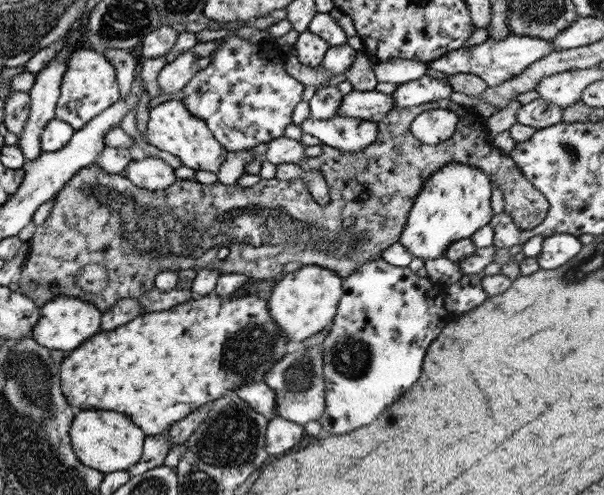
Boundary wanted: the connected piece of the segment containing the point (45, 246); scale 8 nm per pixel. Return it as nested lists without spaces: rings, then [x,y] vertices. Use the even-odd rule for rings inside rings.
[[[437,99],[431,103],[423,103],[411,108],[393,108],[391,109],[384,117],[384,120],[379,122],[379,135],[375,139],[373,144],[370,144],[367,148],[363,150],[358,150],[357,152],[345,152],[339,150],[338,148],[331,148],[326,144],[322,143],[322,153],[317,158],[305,158],[300,162],[300,167],[304,172],[317,171],[323,175],[327,186],[329,186],[329,191],[331,193],[331,200],[327,206],[320,206],[317,204],[311,193],[307,191],[305,187],[305,181],[303,178],[299,177],[298,179],[293,180],[277,180],[273,178],[272,180],[260,180],[258,184],[255,184],[253,187],[241,187],[236,183],[233,185],[223,185],[222,183],[215,183],[213,185],[209,184],[200,184],[195,181],[195,178],[191,180],[175,180],[175,183],[169,186],[167,189],[159,191],[149,191],[144,190],[139,187],[135,187],[131,181],[129,181],[124,174],[118,175],[113,173],[108,173],[105,169],[97,166],[96,163],[86,166],[78,170],[71,178],[68,184],[62,188],[54,196],[54,204],[51,208],[48,218],[44,221],[42,225],[37,226],[35,233],[30,238],[29,250],[26,261],[22,266],[21,272],[17,277],[17,284],[20,286],[19,292],[23,292],[27,298],[30,298],[38,307],[42,307],[44,304],[47,304],[51,300],[59,296],[71,296],[77,297],[79,300],[84,300],[85,302],[91,301],[91,294],[83,292],[80,288],[76,286],[75,277],[76,274],[85,266],[86,264],[97,263],[103,265],[108,272],[108,283],[106,287],[99,292],[99,298],[96,303],[96,307],[100,311],[109,310],[112,305],[119,299],[132,299],[139,298],[141,295],[145,294],[147,291],[153,290],[155,276],[162,272],[163,270],[174,270],[178,271],[179,269],[193,268],[198,270],[209,269],[209,270],[218,270],[220,274],[223,273],[243,273],[247,276],[259,276],[261,280],[277,280],[283,274],[283,266],[288,262],[301,262],[303,265],[317,265],[323,268],[328,268],[333,272],[336,272],[340,275],[341,278],[349,276],[357,267],[360,267],[361,264],[367,262],[368,260],[377,260],[381,258],[383,250],[388,246],[391,246],[394,242],[400,240],[401,233],[405,228],[405,225],[408,221],[409,211],[412,209],[415,198],[423,188],[423,184],[431,178],[431,175],[438,169],[441,168],[444,164],[450,162],[458,162],[461,164],[467,163],[468,165],[473,165],[474,167],[480,168],[485,174],[489,175],[490,180],[497,182],[499,189],[504,196],[504,211],[511,216],[513,222],[521,230],[535,228],[538,224],[543,222],[543,219],[547,216],[549,201],[545,196],[541,195],[541,192],[534,186],[533,183],[530,183],[524,177],[524,174],[520,168],[513,162],[513,159],[509,156],[503,155],[495,146],[493,146],[493,141],[487,136],[487,129],[485,129],[485,120],[487,118],[481,117],[481,115],[475,113],[474,107],[465,107],[460,106],[459,104],[451,101],[451,99]],[[433,108],[444,108],[445,110],[450,110],[454,112],[459,117],[455,132],[451,138],[444,140],[436,145],[423,144],[421,140],[417,140],[415,136],[412,135],[410,131],[410,126],[413,120],[419,116],[422,112],[426,110],[431,110]],[[347,192],[353,192],[353,198],[345,198]],[[353,217],[354,223],[353,226],[343,226],[343,220],[345,218]],[[50,284],[57,284],[59,289],[50,290]]]

